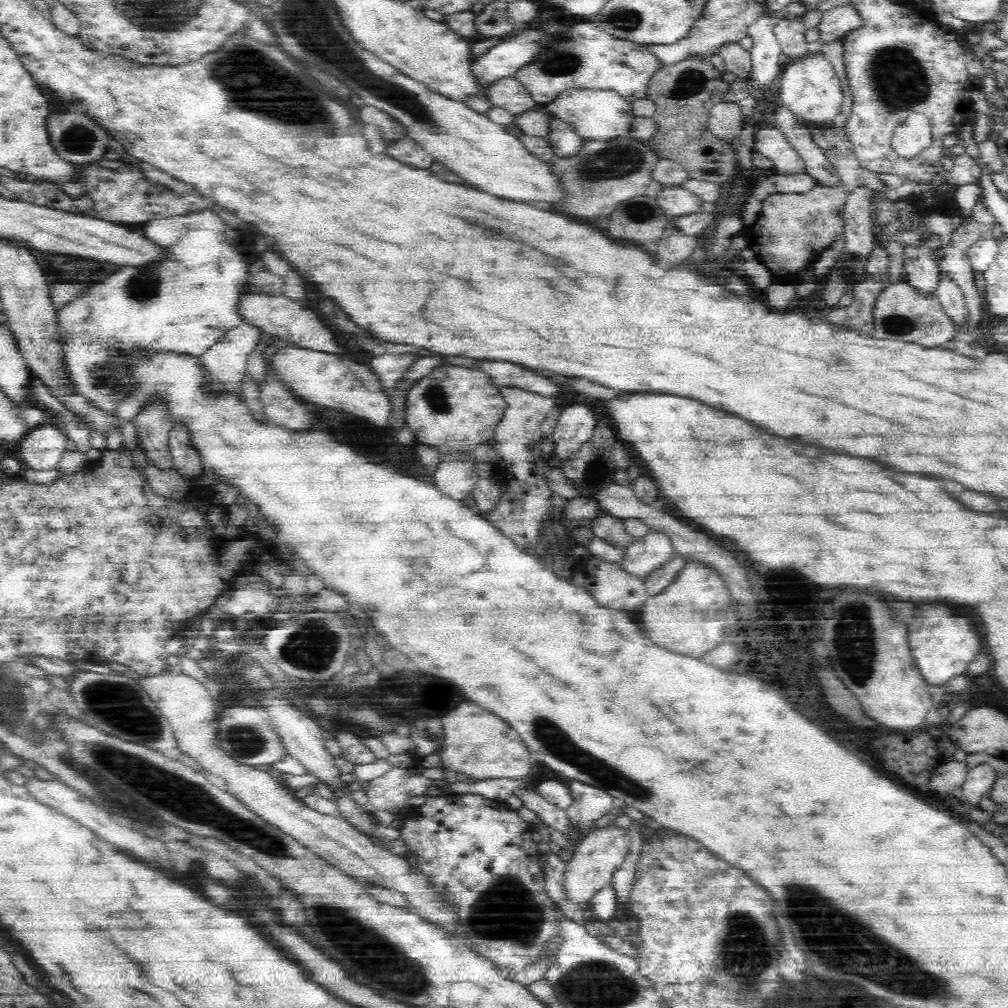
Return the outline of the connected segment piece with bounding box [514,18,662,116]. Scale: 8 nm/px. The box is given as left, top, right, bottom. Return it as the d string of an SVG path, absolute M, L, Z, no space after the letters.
M592 18L582 20L582 22L568 22L566 20L560 24L549 20L549 24L545 25L544 35L547 38L544 40L544 44L540 44L540 48L533 54L533 57L526 64L520 65L514 74L514 77L532 93L532 97L540 104L544 105L554 100L560 91L568 87L605 88L614 89L625 97L627 95L636 97L636 100L631 102L635 115L654 115L656 102L646 94L648 82L662 66L662 60L652 51L650 45L614 36L600 28L600 25Z

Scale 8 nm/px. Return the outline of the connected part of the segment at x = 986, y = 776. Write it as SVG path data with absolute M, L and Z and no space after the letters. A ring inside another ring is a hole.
M986 762L972 766L968 769L965 781L962 784L963 796L961 800L968 805L981 807L983 804L980 804L979 796L988 793L997 775L996 768Z

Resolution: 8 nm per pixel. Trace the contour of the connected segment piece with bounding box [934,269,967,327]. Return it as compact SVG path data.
M940 269L937 273L938 282L934 291L937 293L942 305L944 305L946 312L950 313L957 321L957 324L959 324L959 327L961 327L963 322L966 321L967 313L962 287L952 279L950 271Z

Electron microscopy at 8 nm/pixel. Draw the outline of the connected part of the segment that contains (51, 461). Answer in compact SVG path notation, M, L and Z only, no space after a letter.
M48 421L30 430L14 452L6 450L6 456L16 458L30 470L50 471L57 470L69 447L64 430L62 433L58 423Z

